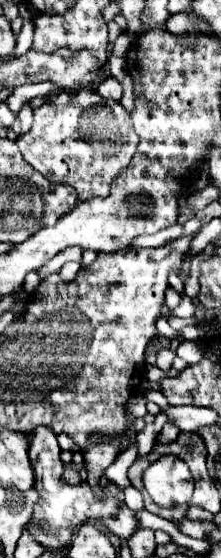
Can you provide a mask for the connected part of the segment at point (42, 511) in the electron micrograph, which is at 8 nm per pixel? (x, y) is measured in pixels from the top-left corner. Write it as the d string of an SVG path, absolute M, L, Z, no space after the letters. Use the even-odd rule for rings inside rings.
M37 427L31 443L35 443L35 448L29 448L29 458L33 473L35 473L33 489L39 493L39 501L37 501L39 505L37 505L37 511L33 513L35 525L63 527L63 529L69 529L69 533L73 533L73 529L83 523L101 521L117 537L121 537L121 539L131 537L131 533L137 529L139 521L137 521L135 513L119 497L105 497L105 495L97 497L85 481L81 481L79 485L69 485L61 479L61 473L63 473L63 461L59 457L61 449L57 443L57 435L49 427Z

